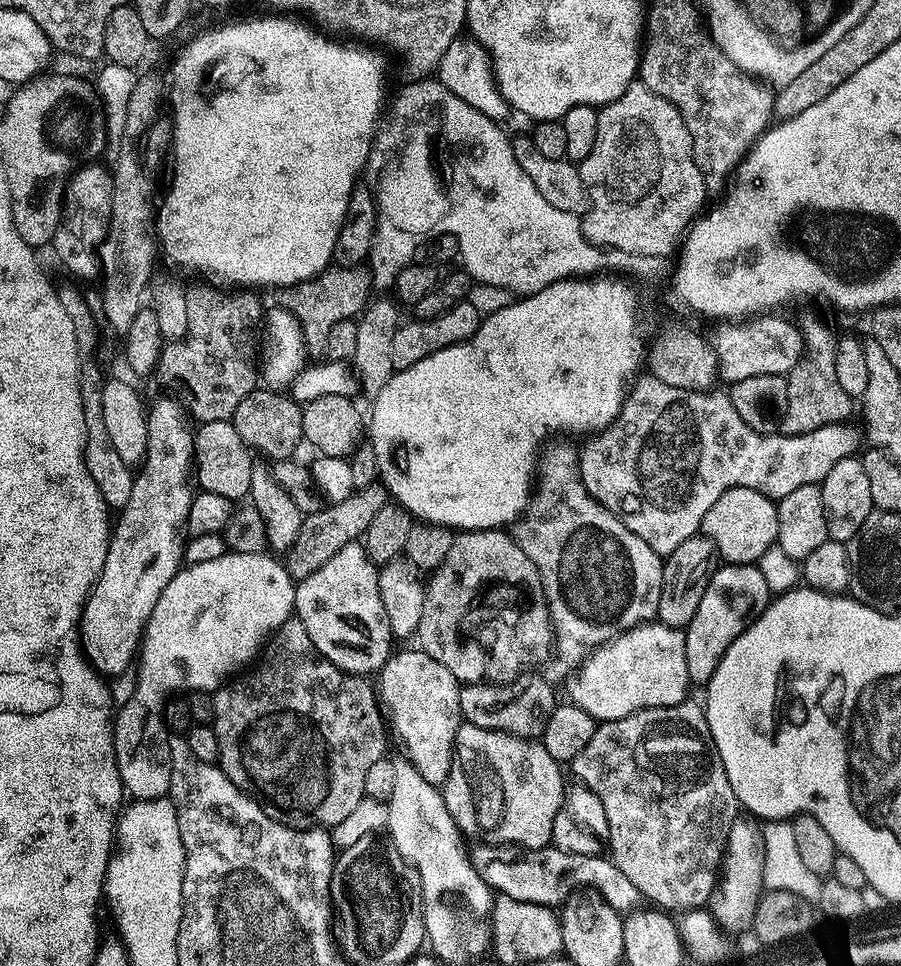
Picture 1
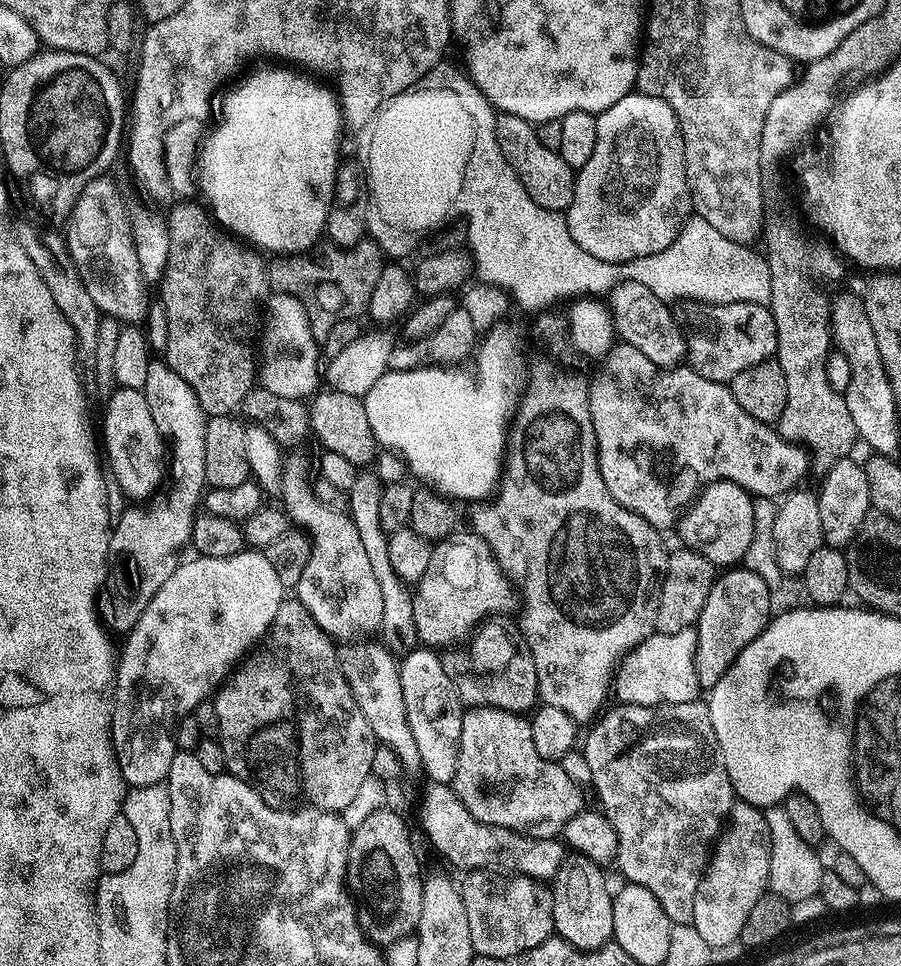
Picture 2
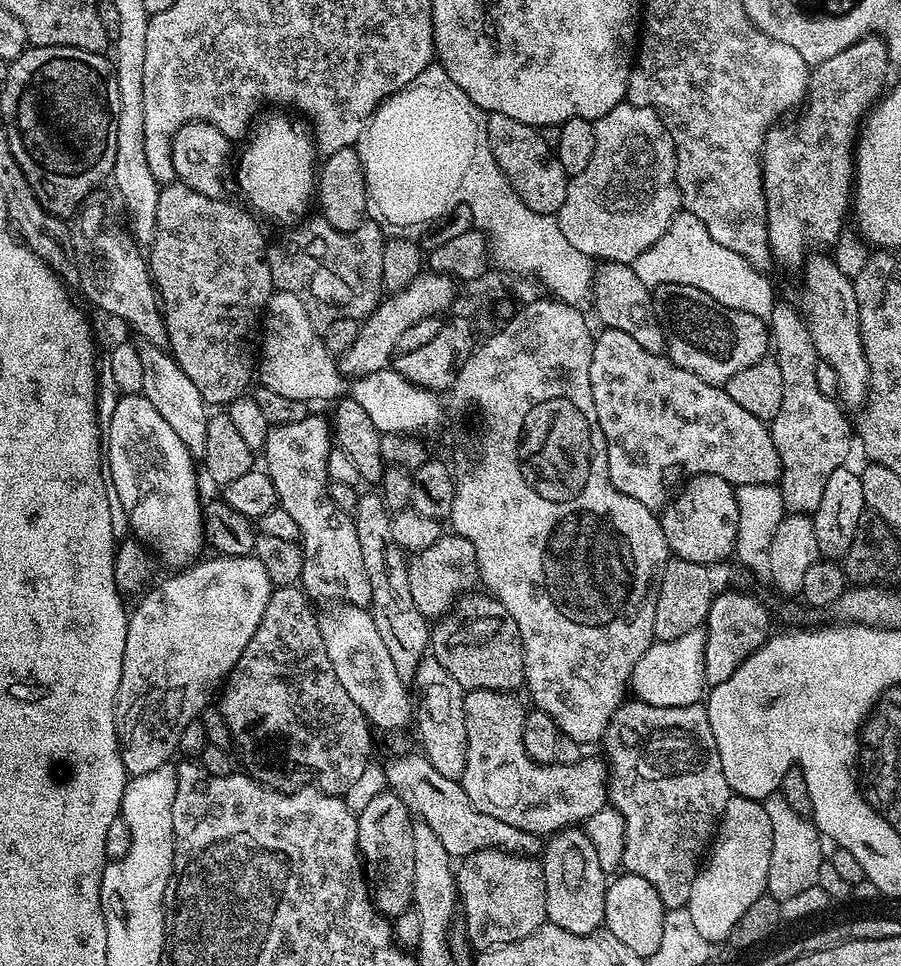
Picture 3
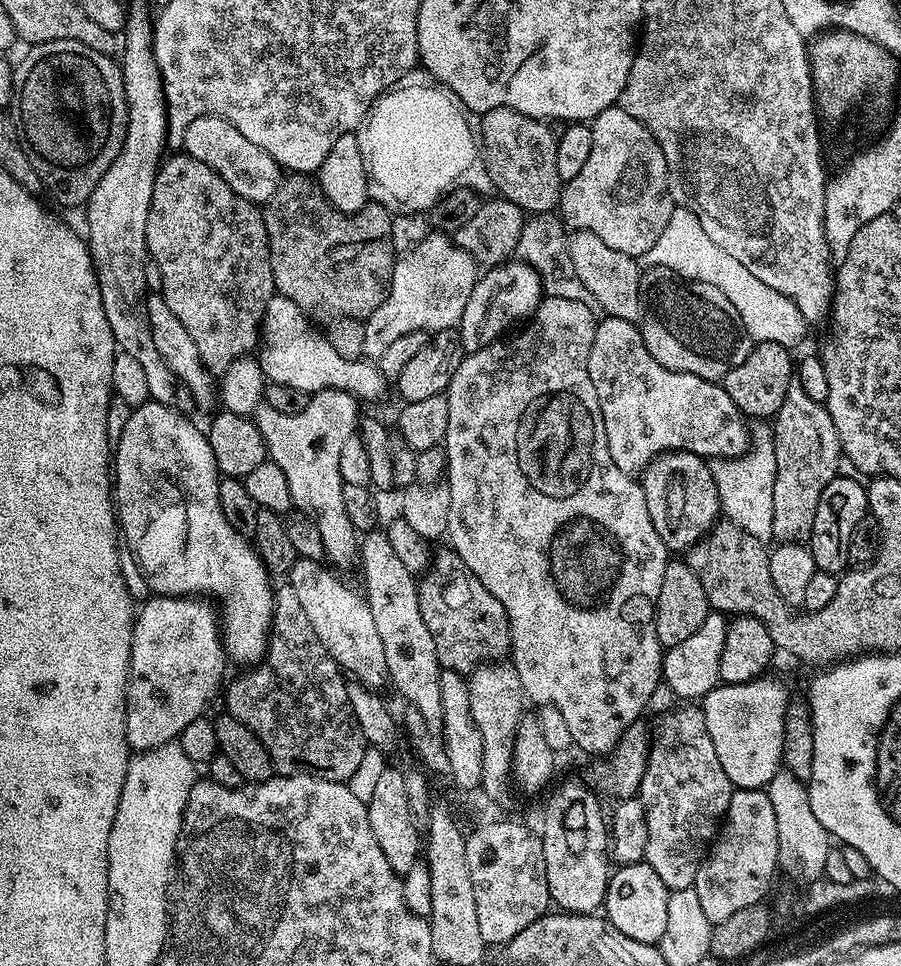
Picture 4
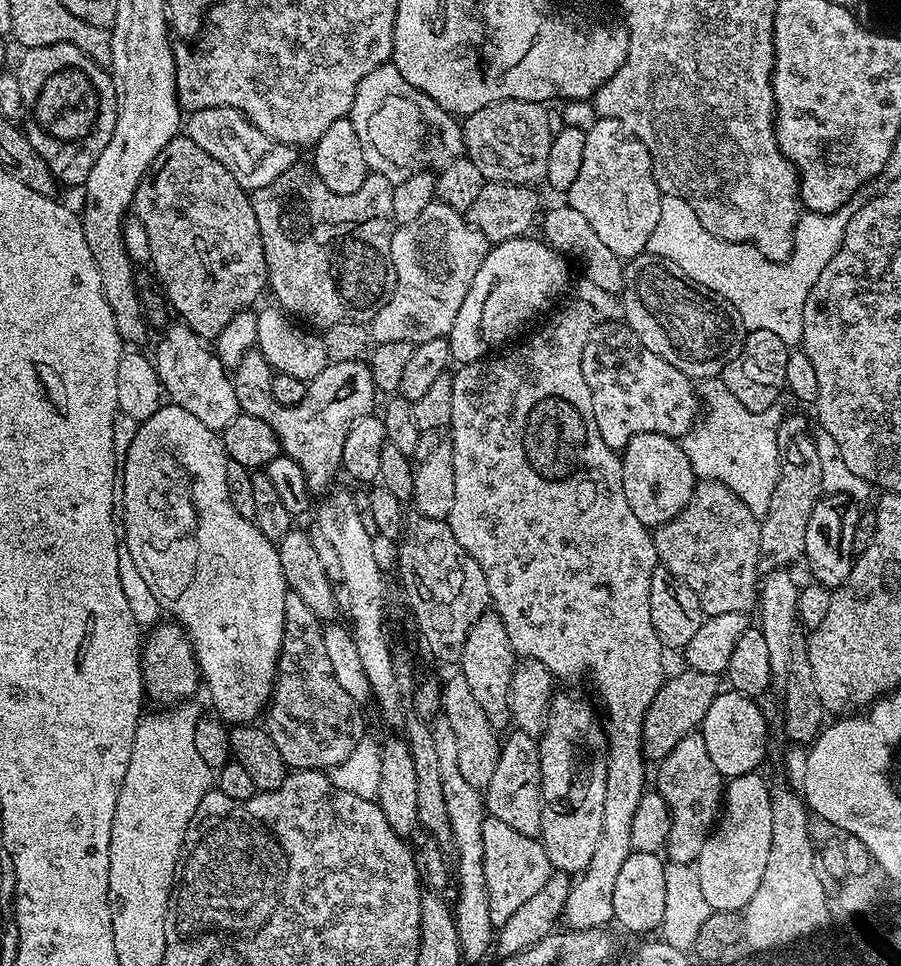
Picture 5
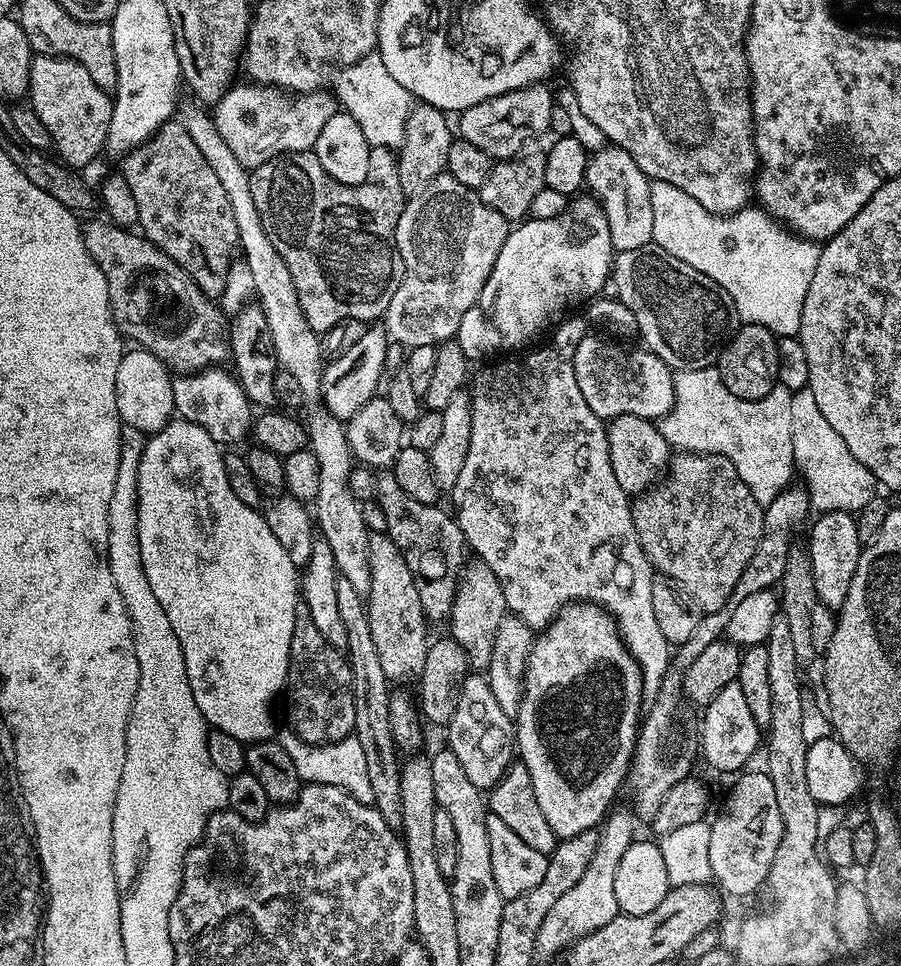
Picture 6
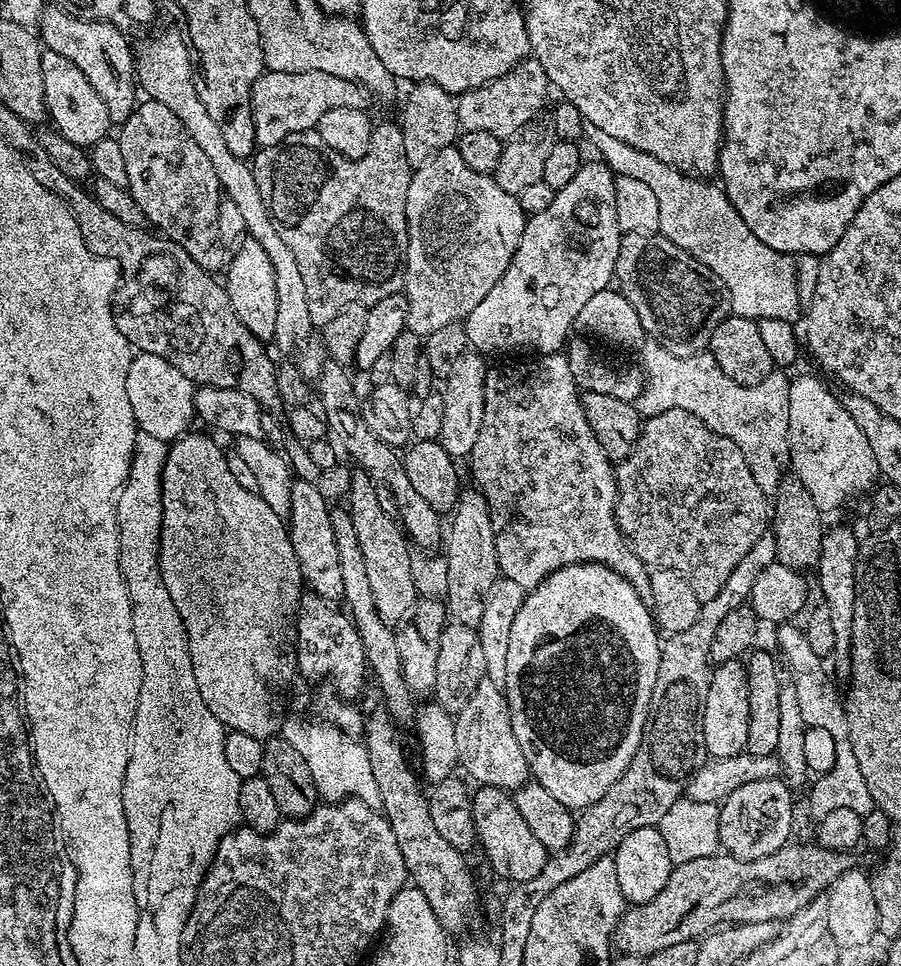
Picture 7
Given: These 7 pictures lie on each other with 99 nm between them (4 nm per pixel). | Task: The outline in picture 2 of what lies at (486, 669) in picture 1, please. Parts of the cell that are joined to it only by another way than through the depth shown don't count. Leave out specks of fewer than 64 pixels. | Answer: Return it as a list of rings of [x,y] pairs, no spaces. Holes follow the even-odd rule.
[[[475,530],[467,531],[457,531],[435,549],[430,566],[426,566],[426,574],[414,592],[416,639],[433,650],[458,643],[464,635],[469,635],[468,628],[475,629],[481,622],[495,617],[492,616],[495,612],[518,604],[517,597],[515,600],[510,593],[504,592],[509,577],[492,544]]]

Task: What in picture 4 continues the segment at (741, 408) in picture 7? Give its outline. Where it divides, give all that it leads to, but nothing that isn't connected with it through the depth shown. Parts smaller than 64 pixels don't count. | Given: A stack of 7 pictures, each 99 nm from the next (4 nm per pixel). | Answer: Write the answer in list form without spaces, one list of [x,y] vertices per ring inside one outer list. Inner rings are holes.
[[[756,422],[750,428],[750,447],[743,456],[733,460],[713,459],[710,464],[714,486],[718,486],[718,498],[723,515],[737,524],[750,538],[765,542],[772,540],[774,530],[774,442],[767,423]]]

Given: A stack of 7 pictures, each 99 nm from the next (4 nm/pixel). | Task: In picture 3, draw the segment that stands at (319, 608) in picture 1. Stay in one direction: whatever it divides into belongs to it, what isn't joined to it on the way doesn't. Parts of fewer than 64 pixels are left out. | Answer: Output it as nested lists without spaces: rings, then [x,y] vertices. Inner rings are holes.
[[[309,414],[302,422],[269,427],[262,449],[263,463],[275,484],[279,508],[298,522],[304,553],[299,583],[304,591],[316,602],[328,600],[324,602],[368,608],[372,603],[372,591],[366,562],[362,562],[356,521],[328,497],[328,459],[334,447],[334,428],[325,417],[324,420]]]

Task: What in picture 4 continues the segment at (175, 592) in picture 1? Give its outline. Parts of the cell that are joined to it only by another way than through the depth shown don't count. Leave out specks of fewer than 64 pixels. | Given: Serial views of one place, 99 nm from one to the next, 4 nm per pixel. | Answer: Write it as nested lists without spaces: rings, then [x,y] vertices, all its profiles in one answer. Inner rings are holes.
[[[158,596],[143,601],[139,605],[132,622],[132,649],[130,650],[130,670],[128,671],[128,697],[124,703],[124,713],[126,714],[126,738],[129,749],[133,753],[154,750],[163,744],[170,744],[179,741],[182,730],[194,722],[194,718],[205,715],[209,710],[208,703],[216,696],[216,691],[220,688],[220,679],[224,676],[224,664],[226,665],[226,653],[224,651],[224,641],[222,639],[222,624],[218,619],[218,612],[211,608],[213,605],[207,599],[195,596]]]

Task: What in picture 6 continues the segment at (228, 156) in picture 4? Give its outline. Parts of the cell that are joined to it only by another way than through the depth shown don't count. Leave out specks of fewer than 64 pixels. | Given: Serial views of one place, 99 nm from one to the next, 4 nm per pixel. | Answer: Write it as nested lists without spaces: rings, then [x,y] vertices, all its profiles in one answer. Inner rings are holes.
[[[244,84],[229,88],[211,109],[210,115],[222,142],[230,146],[234,158],[249,170],[290,152],[306,152],[315,145],[318,130],[338,111],[338,100],[325,90],[289,94],[263,84]]]

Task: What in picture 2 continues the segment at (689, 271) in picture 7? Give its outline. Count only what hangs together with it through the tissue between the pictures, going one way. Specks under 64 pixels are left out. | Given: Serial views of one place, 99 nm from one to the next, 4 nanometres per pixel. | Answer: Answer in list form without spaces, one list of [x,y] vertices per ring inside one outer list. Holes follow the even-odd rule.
[[[692,302],[682,316],[687,337],[687,359],[700,376],[719,384],[728,384],[750,366],[766,362],[776,355],[779,347],[778,330],[768,306],[750,302],[733,304],[701,304]]]

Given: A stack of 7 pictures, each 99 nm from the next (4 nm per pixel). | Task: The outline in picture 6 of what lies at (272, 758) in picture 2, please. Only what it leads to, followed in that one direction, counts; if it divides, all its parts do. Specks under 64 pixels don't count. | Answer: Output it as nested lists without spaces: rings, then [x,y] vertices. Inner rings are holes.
[[[302,602],[296,605],[296,621],[294,634],[290,638],[290,666],[288,667],[288,683],[286,685],[286,701],[288,700],[288,720],[291,731],[300,740],[317,746],[333,744],[354,733],[354,690],[352,689],[352,668],[345,653],[335,648],[322,638],[318,626],[314,626],[314,618],[310,618],[308,607]]]

